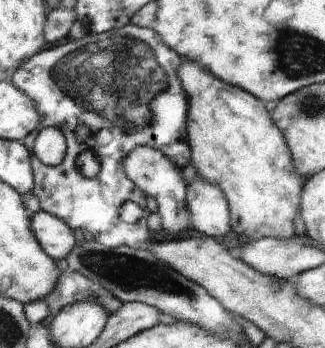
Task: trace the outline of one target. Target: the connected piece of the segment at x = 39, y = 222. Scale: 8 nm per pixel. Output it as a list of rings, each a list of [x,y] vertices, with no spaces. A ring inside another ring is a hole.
[[[40,209],[31,215],[31,229],[44,249],[44,252],[55,261],[62,260],[70,254],[76,245],[73,230],[60,217]]]

